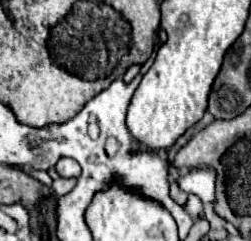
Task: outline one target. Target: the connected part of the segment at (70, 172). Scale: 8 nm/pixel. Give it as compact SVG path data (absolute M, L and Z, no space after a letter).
M59 159L55 171L59 173L59 177L79 177L81 175L81 167L73 159Z

